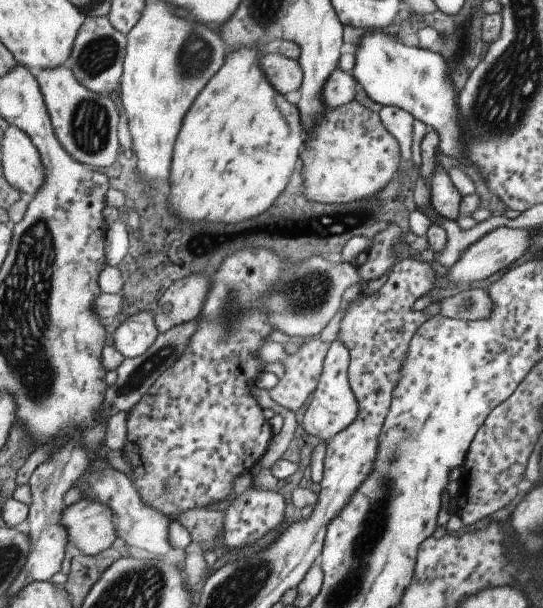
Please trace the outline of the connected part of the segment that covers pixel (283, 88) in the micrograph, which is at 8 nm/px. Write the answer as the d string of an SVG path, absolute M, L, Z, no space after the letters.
M270 52L261 56L259 65L278 92L288 94L302 88L303 67L299 61Z

